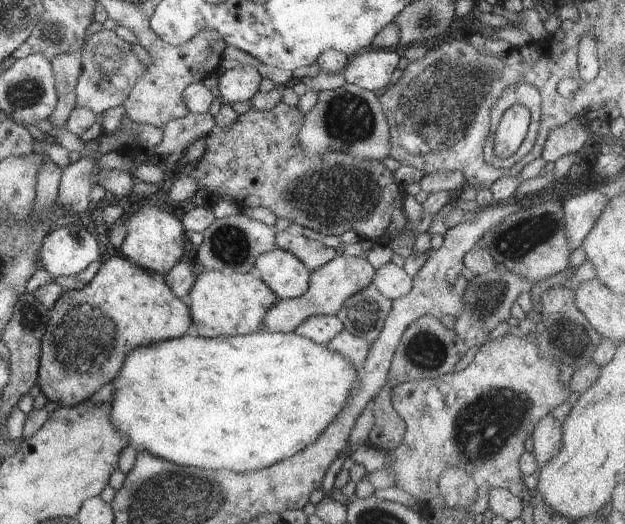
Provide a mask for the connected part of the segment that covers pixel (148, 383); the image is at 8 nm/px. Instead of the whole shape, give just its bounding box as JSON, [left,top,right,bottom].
[111,331,358,473]

